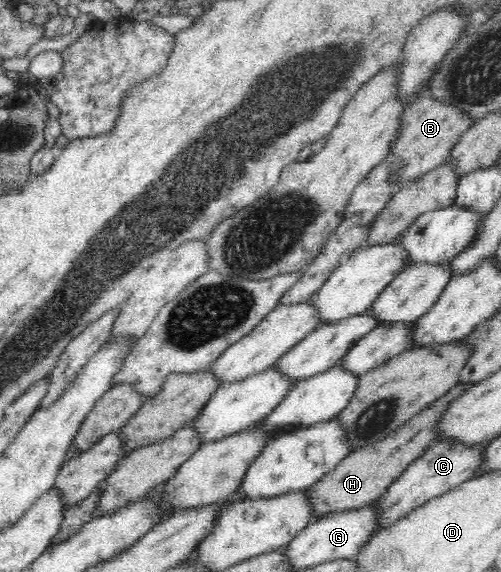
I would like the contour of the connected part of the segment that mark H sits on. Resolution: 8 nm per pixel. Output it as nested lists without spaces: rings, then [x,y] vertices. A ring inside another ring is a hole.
[[[455,384],[445,397],[419,412],[419,415],[413,416],[403,427],[397,428],[378,443],[370,443],[365,448],[349,452],[333,470],[312,484],[306,490],[306,498],[310,506],[310,515],[315,522],[333,512],[354,511],[376,501],[395,477],[431,446],[435,438],[434,425],[443,416],[442,412],[446,409],[448,400],[461,394],[467,387],[467,384]]]

